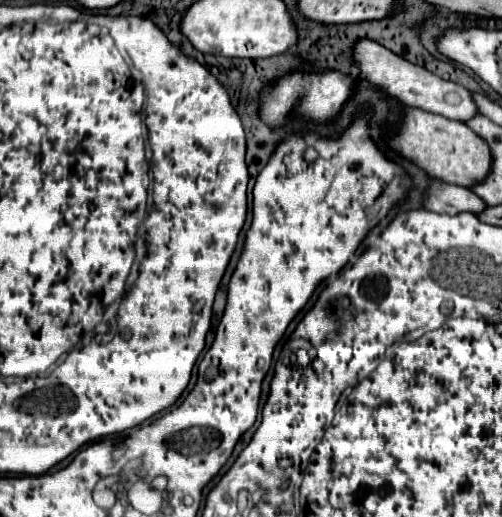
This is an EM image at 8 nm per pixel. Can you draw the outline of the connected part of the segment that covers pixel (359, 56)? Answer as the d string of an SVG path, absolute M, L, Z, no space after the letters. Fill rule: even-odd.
M359 38L351 46L351 62L353 62L353 66L357 66L359 76L363 80L379 86L383 92L387 92L389 96L397 98L399 102L403 102L407 106L415 106L415 108L421 108L425 112L441 114L445 118L453 118L453 120L461 120L461 122L471 118L473 114L477 114L475 104L471 104L469 90L465 90L463 86L459 86L455 82L441 80L439 76L427 72L425 68L407 62L405 58L401 58L395 52L383 48L375 40Z

